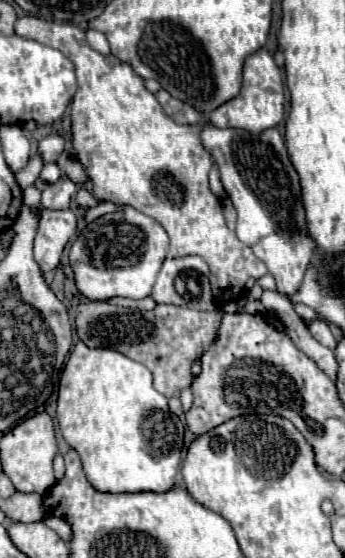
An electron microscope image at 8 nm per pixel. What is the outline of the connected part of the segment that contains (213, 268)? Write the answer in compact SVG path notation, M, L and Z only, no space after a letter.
M22 16L16 20L16 34L28 40L36 40L44 46L56 48L66 58L72 60L76 70L76 82L78 90L72 98L70 106L70 118L72 118L72 148L76 154L76 160L84 166L94 196L98 200L110 200L120 206L132 206L138 212L144 212L146 216L154 218L170 236L170 248L168 254L172 258L180 258L186 254L198 254L202 256L210 266L210 284L212 294L216 302L232 302L238 300L244 292L244 282L248 278L260 278L264 276L266 264L254 256L254 252L238 240L234 232L230 232L224 224L222 206L220 200L210 192L208 188L208 172L212 168L210 154L200 144L200 126L182 126L176 124L172 118L168 118L156 100L152 92L144 86L144 78L140 78L130 64L120 62L118 58L102 56L88 48L86 42L86 30L68 24L68 22L48 22L36 16Z

